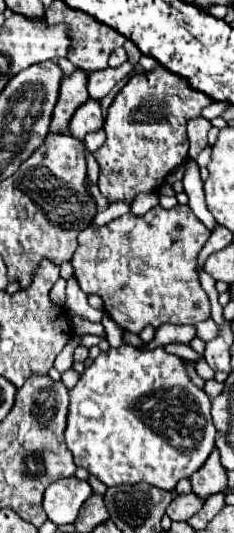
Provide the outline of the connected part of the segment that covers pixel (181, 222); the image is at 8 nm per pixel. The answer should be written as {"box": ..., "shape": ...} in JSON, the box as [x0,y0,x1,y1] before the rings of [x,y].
{"box":[72,206,210,334],"shape":[[[154,206],[144,218],[124,214],[106,226],[88,226],[78,234],[78,248],[72,256],[74,278],[86,294],[98,294],[104,300],[104,310],[124,330],[138,334],[144,326],[162,324],[198,324],[210,318],[210,300],[198,282],[198,254],[210,238],[210,230],[190,210],[190,206],[176,206],[164,210]]]}

